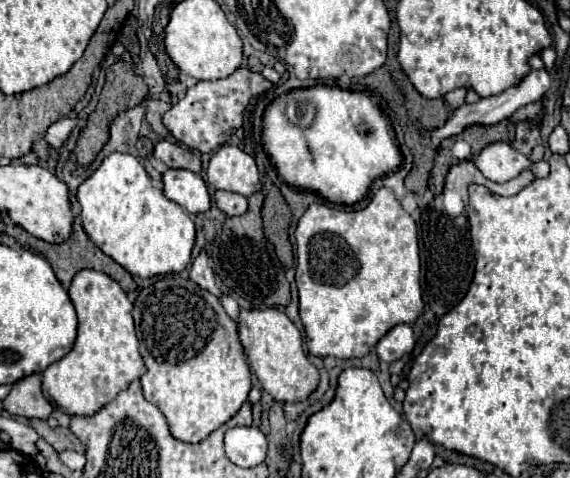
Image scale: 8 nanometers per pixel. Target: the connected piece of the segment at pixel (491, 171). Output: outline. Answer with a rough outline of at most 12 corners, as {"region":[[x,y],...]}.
{"region":[[504,141],[484,145],[474,163],[484,177],[506,183],[522,171],[539,178],[546,160],[530,161]]}

